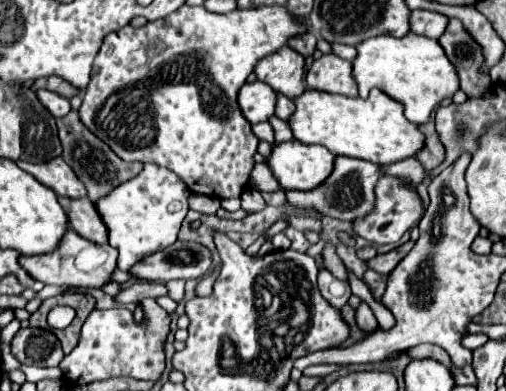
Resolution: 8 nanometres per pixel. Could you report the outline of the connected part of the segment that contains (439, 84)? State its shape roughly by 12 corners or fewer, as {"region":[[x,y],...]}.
{"region":[[409,32],[357,46],[359,96],[379,88],[425,124],[459,90],[441,44]]}

